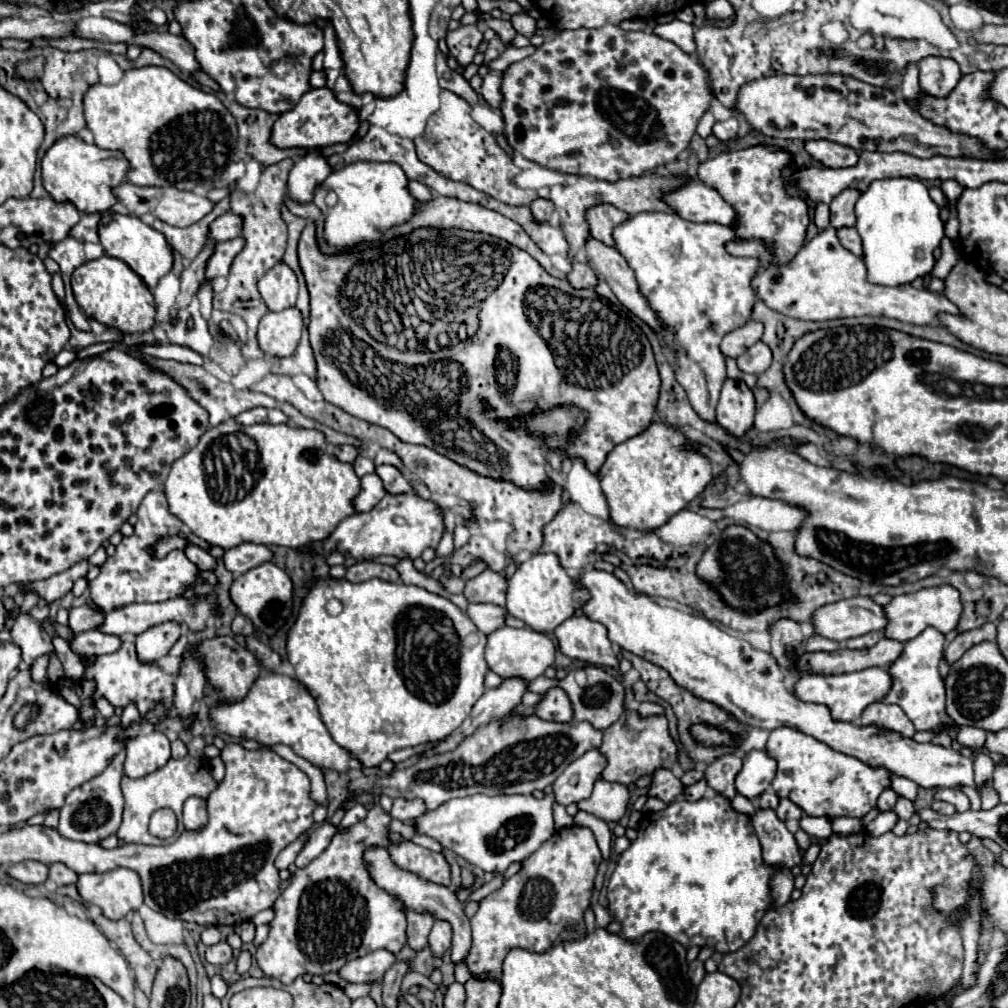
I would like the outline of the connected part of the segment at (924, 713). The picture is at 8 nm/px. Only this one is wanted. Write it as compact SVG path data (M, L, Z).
M927 628L917 638L905 642L903 654L889 668L889 674L893 676L893 688L887 694L885 704L901 706L917 730L939 730L943 722L953 724L945 712L945 686L937 670L943 656L943 646L945 636L935 628Z

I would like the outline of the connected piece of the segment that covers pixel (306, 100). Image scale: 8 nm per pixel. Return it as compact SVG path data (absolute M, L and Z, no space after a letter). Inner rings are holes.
M315 88L301 96L301 100L289 110L283 112L271 128L271 144L277 148L323 148L331 144L345 144L359 130L357 112L339 102L329 88Z

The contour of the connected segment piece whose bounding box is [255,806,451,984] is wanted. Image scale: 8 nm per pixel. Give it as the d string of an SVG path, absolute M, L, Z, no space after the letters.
M373 806L361 822L337 832L325 852L311 864L295 870L289 886L273 904L275 918L269 922L269 938L255 952L255 960L265 976L291 984L305 972L319 976L339 972L343 964L373 950L399 954L407 942L405 912L409 908L403 908L395 896L387 896L387 892L371 880L367 864L363 864L363 852L367 852L371 844L383 844L399 868L407 868L407 872L415 872L417 876L423 876L423 880L441 886L449 886L451 866L443 854L411 840L401 840L397 844L391 842L389 824L389 812L381 806Z

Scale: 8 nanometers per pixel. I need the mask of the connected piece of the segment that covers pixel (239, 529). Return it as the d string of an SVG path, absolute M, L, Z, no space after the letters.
M227 420L209 428L191 452L171 466L165 480L165 496L169 512L211 546L229 550L243 542L253 542L301 548L325 540L343 518L355 514L353 500L359 496L359 478L353 472L353 464L339 462L327 452L325 436L317 430L291 428L287 424L243 426Z

